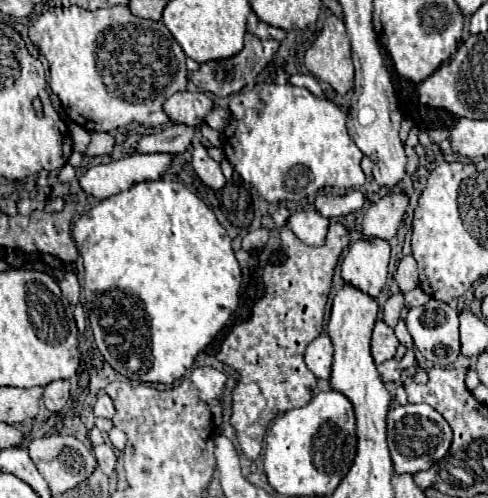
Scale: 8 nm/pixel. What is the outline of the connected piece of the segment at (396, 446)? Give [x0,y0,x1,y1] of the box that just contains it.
[388,404,452,474]

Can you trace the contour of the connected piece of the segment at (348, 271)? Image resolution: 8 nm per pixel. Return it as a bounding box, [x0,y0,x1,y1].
[342,238,390,298]

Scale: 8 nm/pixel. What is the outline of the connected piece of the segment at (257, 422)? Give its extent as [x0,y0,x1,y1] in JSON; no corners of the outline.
[216,222,350,460]

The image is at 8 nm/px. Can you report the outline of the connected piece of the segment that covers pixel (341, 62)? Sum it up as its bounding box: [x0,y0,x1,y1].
[304,16,354,94]

